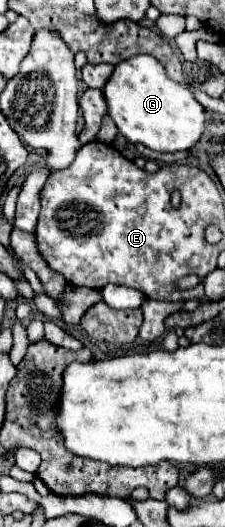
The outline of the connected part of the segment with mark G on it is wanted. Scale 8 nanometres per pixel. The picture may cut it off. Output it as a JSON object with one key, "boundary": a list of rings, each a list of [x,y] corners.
{"boundary":[[[140,54],[116,66],[104,88],[108,114],[114,120],[118,134],[130,144],[144,144],[156,152],[190,150],[204,132],[204,108],[194,98],[190,88],[170,80],[164,66],[156,58]]]}

